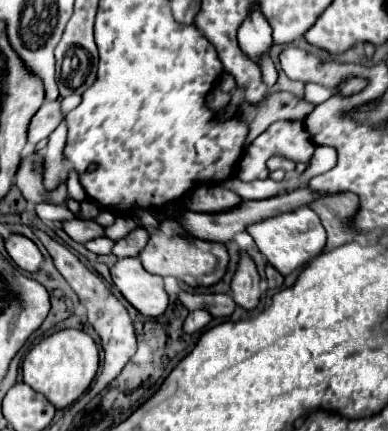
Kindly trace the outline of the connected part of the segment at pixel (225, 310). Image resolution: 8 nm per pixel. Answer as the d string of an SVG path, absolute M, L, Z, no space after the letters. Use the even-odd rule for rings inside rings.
M179 292L179 300L187 306L187 310L205 308L215 318L231 316L235 306L237 306L235 300L231 298L231 294L189 294L189 292Z

